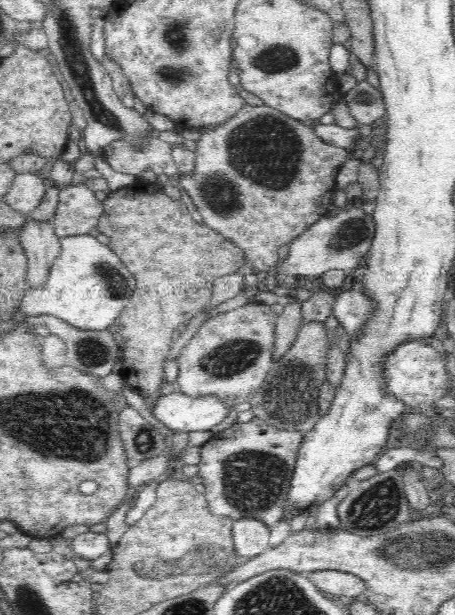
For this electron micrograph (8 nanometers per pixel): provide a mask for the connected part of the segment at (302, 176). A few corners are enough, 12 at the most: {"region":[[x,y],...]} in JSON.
{"region":[[249,99],[180,183],[272,273],[334,206],[347,149]]}

